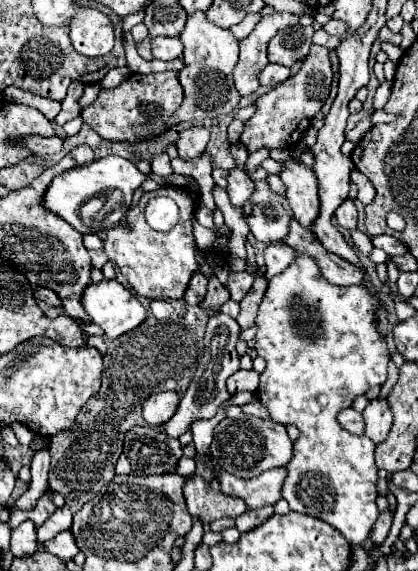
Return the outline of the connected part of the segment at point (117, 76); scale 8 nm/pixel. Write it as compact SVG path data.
M120 67L120 69L108 71L108 75L100 81L100 85L102 85L104 89L114 89L114 87L118 87L128 75L130 75L130 69L128 69L128 67Z

